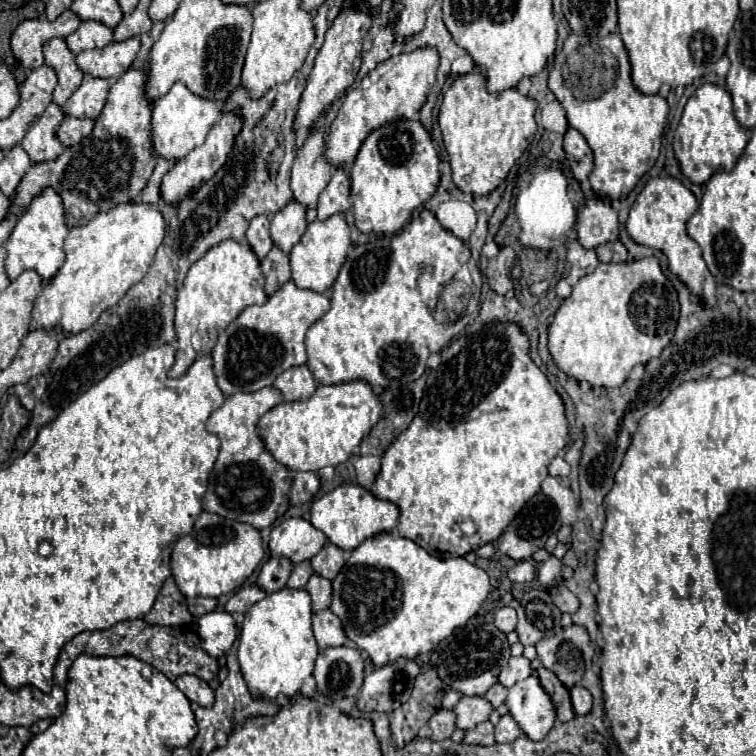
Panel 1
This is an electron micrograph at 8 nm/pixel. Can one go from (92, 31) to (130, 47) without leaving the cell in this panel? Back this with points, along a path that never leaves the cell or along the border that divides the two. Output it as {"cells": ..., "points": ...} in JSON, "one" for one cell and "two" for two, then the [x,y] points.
{"cells":"two","points":[[76,56],[90,49],[99,49],[105,47],[106,45],[112,43],[113,40]]}

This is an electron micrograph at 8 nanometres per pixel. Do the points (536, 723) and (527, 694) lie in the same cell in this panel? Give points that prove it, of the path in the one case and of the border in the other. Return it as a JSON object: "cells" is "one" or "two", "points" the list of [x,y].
{"cells":"one","points":[[533,708]]}

